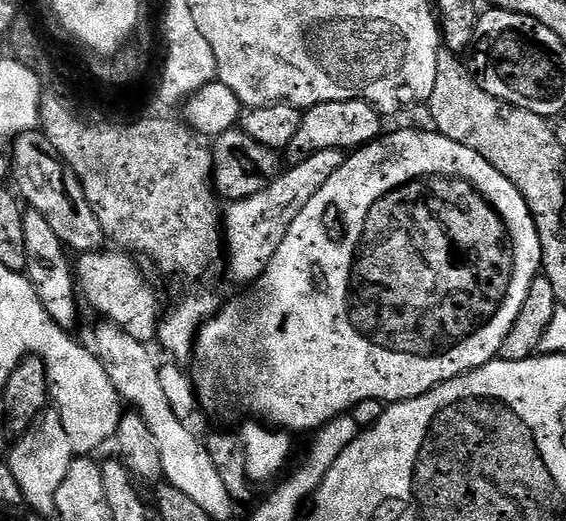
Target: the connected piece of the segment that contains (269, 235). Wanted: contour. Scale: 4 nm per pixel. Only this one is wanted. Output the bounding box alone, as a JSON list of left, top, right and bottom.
[221,149,344,285]

